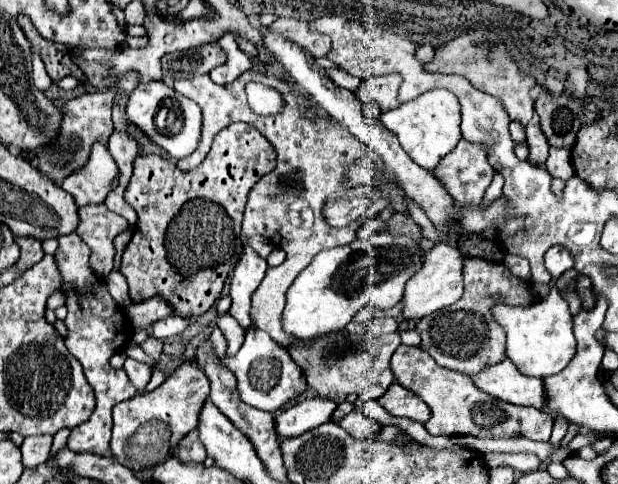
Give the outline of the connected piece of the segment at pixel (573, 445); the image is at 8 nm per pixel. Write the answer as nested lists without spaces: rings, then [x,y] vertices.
[[[578,433],[568,445],[566,445],[566,449],[570,451],[570,453],[576,453],[580,447],[584,447],[584,445],[590,445],[592,441],[596,439],[596,435],[594,433],[588,433],[588,435],[584,435],[584,433]]]

